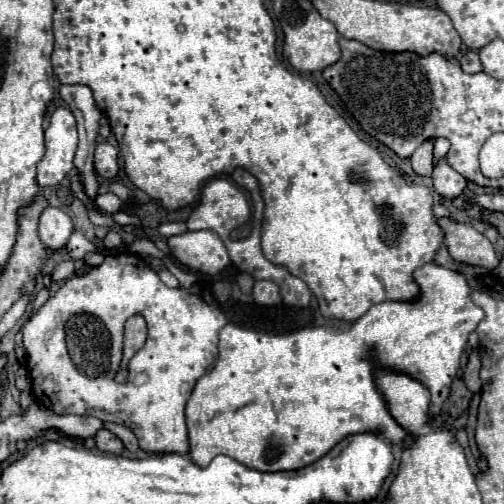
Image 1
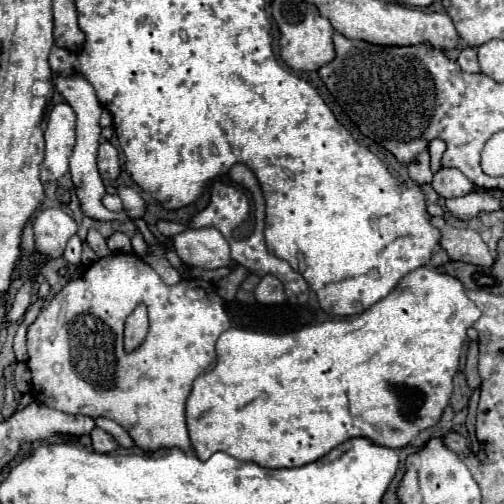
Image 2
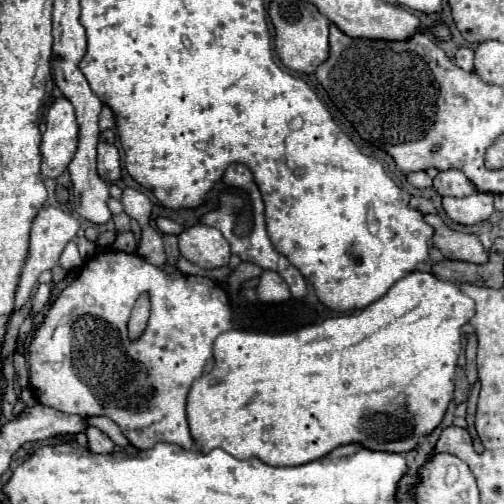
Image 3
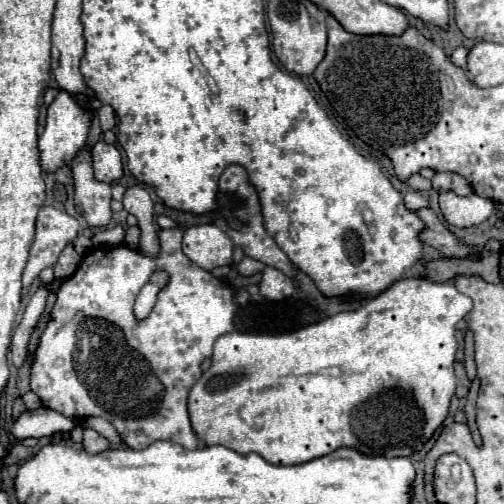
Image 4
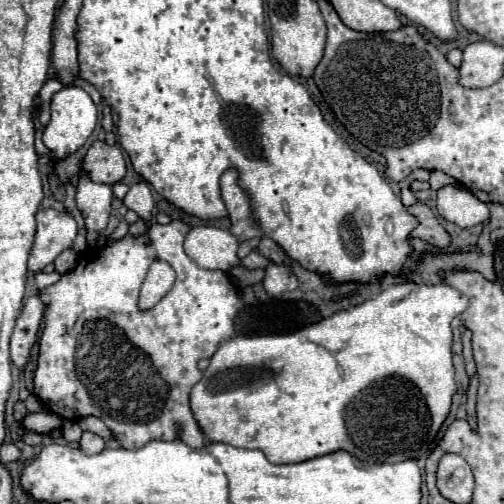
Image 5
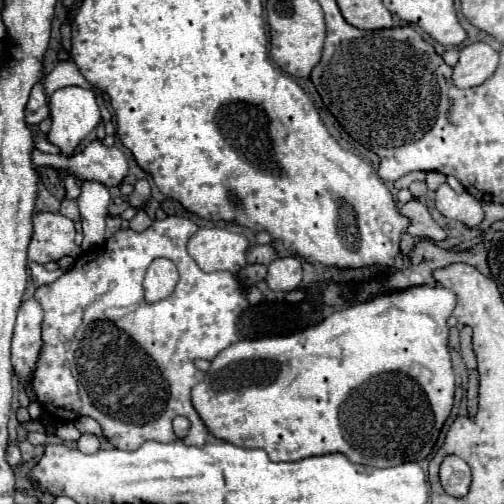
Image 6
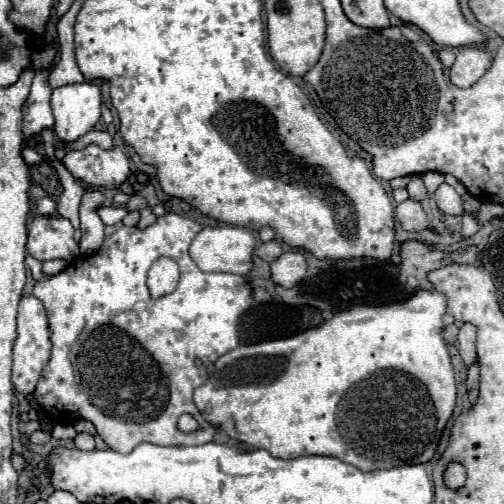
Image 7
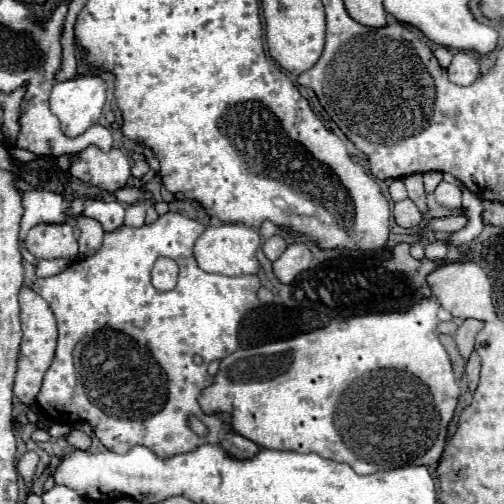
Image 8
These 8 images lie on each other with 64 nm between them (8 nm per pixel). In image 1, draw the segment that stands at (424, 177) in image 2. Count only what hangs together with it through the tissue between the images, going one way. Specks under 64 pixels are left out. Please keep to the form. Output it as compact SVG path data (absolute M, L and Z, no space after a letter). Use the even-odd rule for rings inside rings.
M426 140L420 148L416 148L416 152L410 156L412 162L412 170L418 176L432 176L432 148L434 148L434 140Z

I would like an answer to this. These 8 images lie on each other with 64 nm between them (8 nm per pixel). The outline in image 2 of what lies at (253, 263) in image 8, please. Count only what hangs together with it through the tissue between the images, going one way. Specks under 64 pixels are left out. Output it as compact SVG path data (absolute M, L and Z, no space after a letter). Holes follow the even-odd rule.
M188 228L174 236L176 254L196 268L222 268L230 264L230 246L216 228Z

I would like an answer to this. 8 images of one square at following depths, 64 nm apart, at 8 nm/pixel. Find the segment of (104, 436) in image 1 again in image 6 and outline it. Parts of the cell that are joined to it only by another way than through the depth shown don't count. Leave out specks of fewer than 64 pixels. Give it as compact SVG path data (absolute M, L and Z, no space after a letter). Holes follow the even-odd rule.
M82 434L76 444L78 444L78 450L84 454L94 454L96 450L100 450L100 442L94 434Z

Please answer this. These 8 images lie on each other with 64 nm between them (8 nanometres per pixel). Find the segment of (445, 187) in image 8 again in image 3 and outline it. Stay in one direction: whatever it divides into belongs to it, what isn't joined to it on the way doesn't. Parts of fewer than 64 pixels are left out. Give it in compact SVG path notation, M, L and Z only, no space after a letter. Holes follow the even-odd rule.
M474 192L464 198L444 196L442 206L452 222L472 226L486 220L492 214L492 194Z

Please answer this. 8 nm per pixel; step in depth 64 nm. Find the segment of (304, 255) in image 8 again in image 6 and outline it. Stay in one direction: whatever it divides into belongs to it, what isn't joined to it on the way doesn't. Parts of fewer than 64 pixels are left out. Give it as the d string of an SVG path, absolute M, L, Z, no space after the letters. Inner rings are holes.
M284 256L268 266L266 282L276 292L286 292L302 282L302 260L298 256Z

